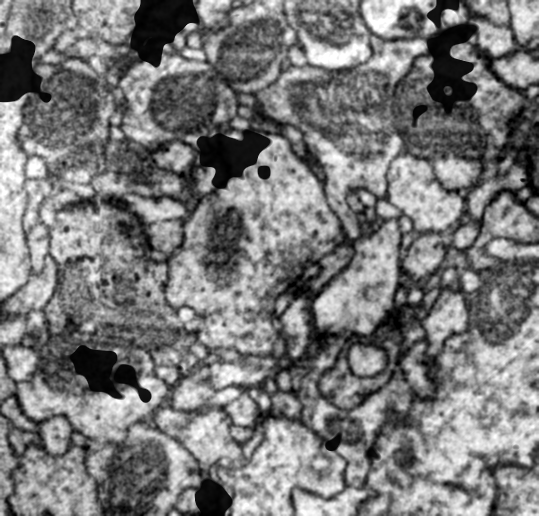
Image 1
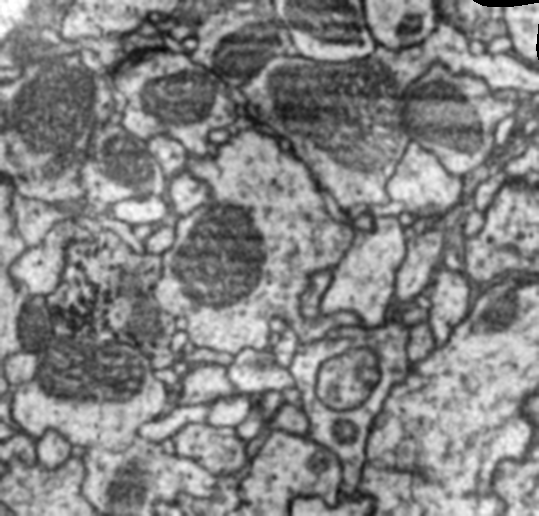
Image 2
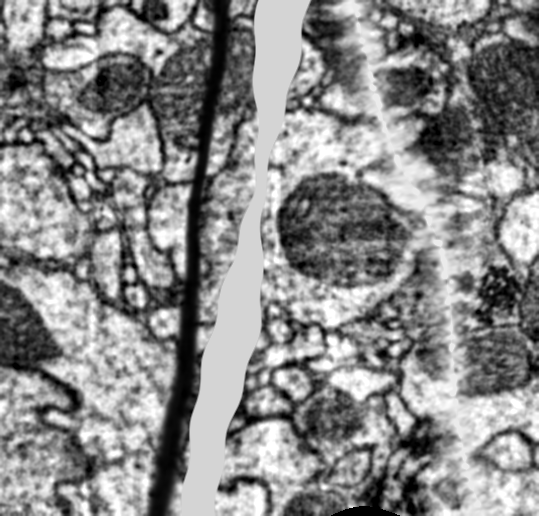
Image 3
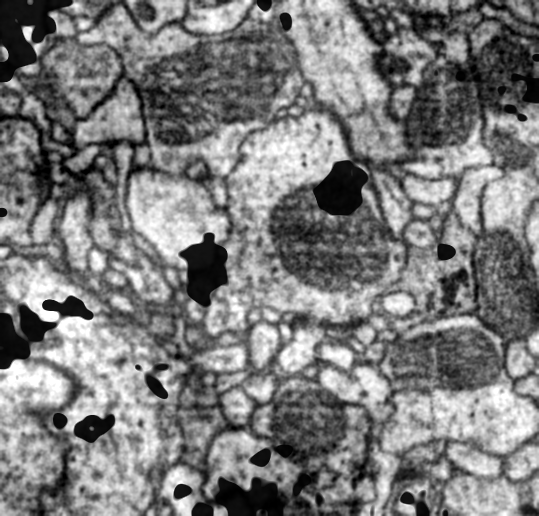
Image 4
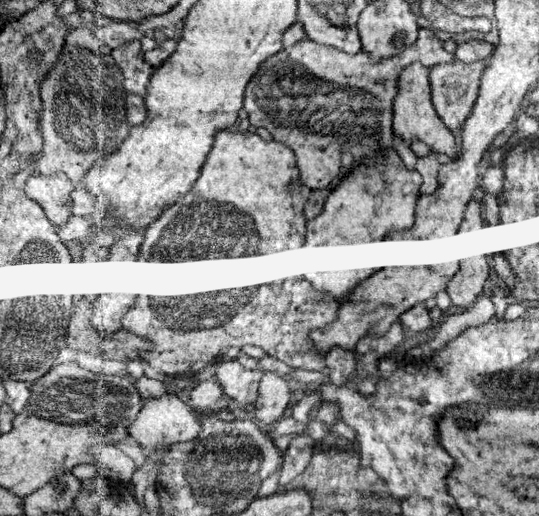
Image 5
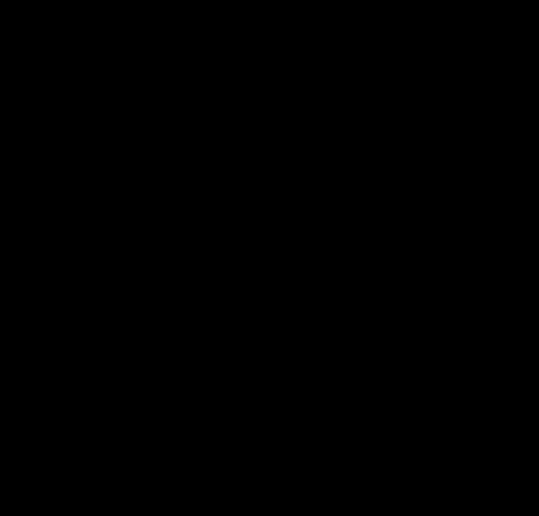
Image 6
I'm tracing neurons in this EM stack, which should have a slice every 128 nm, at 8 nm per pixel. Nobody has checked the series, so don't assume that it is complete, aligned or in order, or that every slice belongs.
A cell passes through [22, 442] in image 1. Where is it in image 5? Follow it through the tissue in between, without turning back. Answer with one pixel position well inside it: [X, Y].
[4, 504]

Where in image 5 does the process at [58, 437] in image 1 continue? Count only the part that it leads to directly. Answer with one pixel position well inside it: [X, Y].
[59, 496]

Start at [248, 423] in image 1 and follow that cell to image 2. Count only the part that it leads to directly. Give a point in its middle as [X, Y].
[226, 411]

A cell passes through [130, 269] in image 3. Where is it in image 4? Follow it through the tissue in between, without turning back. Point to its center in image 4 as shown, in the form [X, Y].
[97, 260]

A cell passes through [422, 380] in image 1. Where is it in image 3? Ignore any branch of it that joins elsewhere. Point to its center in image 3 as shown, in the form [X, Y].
[136, 296]

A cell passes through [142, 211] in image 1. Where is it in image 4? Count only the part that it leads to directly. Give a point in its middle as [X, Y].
[433, 192]

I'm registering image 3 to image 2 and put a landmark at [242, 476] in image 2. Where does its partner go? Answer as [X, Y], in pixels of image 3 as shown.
[314, 448]

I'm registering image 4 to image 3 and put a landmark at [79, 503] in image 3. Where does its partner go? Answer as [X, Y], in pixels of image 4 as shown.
[44, 491]

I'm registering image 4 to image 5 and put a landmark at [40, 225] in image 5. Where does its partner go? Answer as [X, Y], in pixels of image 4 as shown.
[499, 209]

